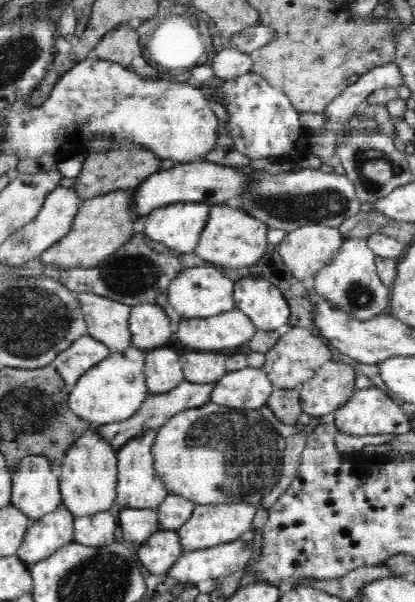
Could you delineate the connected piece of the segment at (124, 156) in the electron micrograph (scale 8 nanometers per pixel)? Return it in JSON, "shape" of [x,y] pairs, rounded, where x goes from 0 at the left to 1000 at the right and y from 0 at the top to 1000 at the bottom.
{"shape":[[[275,236],[251,254],[217,256],[202,266],[198,284],[181,294],[176,314],[193,332],[212,332],[280,314],[333,312],[357,292],[386,284],[386,264],[366,251],[323,236]]]}

